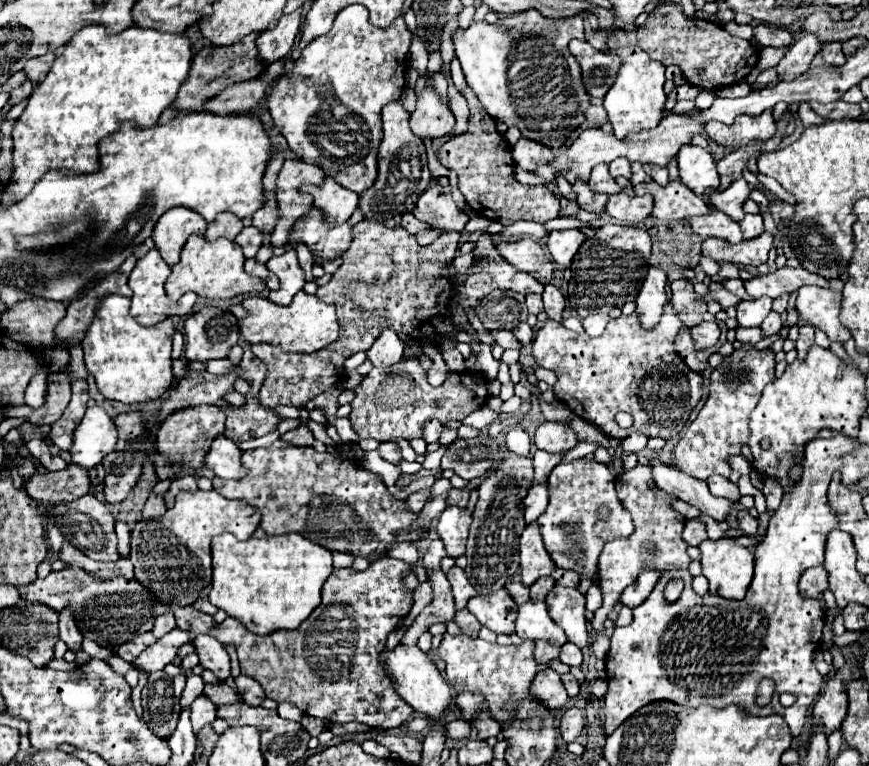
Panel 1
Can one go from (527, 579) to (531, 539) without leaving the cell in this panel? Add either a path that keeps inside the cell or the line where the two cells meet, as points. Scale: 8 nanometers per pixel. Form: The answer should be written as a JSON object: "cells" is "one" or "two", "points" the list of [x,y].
{"cells":"one","points":[[534,559]]}

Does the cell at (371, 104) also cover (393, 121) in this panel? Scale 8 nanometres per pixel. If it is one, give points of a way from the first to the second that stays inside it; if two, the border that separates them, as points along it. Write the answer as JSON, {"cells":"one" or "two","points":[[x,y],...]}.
{"cells":"two","points":[[362,195],[364,191],[372,187],[378,176],[378,151],[383,139],[382,109],[388,103],[394,101],[394,99],[400,98]]}

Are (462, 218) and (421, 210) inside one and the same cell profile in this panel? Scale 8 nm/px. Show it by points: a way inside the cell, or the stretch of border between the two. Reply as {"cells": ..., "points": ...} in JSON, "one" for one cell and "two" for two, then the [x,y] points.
{"cells":"one","points":[[452,216]]}

